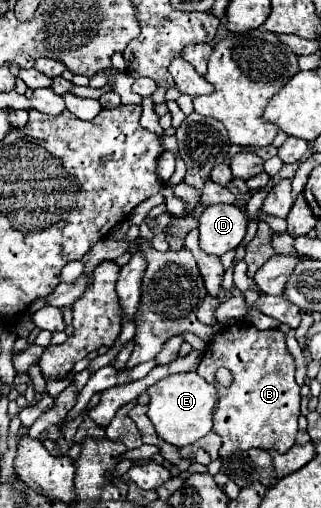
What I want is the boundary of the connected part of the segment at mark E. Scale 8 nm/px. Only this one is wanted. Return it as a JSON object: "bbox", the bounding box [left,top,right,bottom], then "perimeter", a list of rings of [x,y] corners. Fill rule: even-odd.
{"bbox":[147,373,217,447],"perimeter":[[[179,373],[179,375],[167,375],[165,379],[157,381],[147,389],[149,405],[147,405],[147,417],[155,425],[157,435],[175,445],[185,447],[201,437],[205,437],[213,429],[213,411],[217,407],[217,389],[207,383],[197,373]]]}

